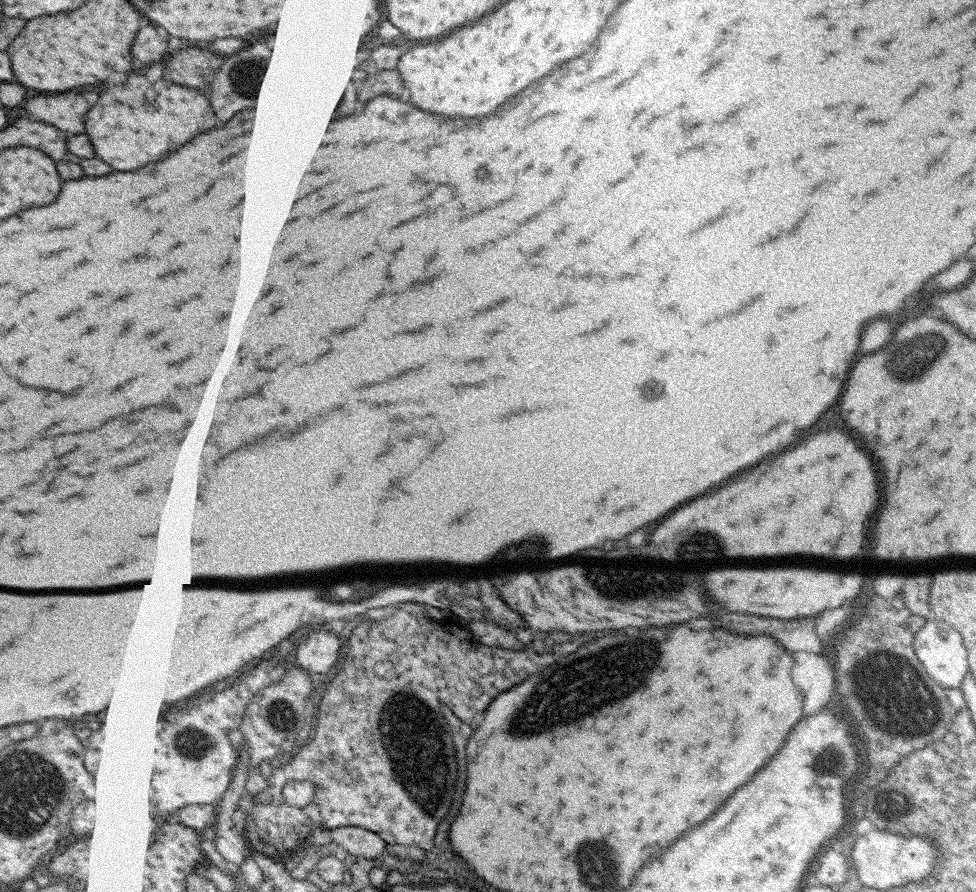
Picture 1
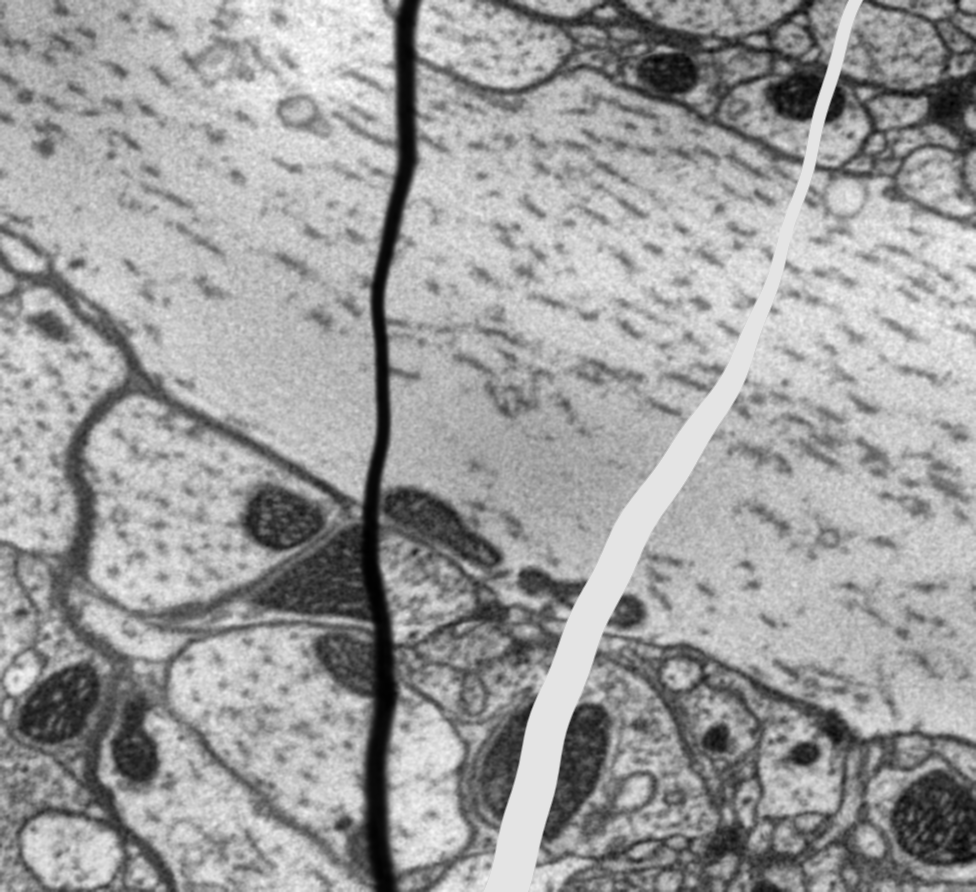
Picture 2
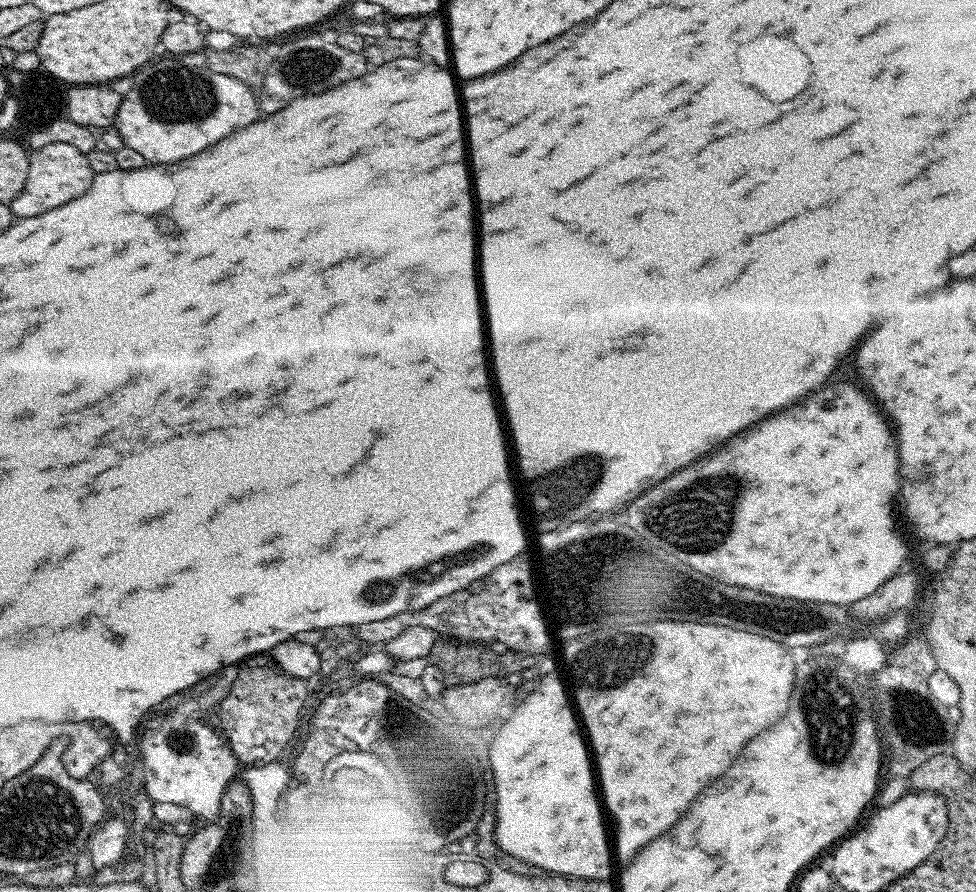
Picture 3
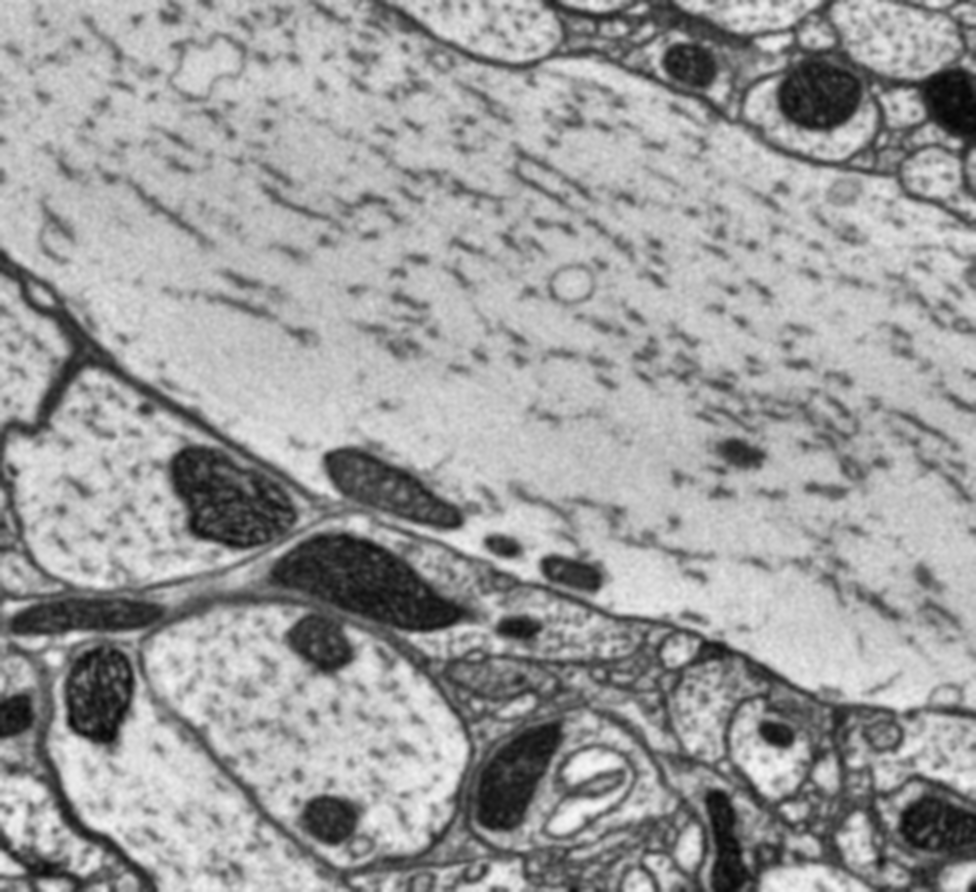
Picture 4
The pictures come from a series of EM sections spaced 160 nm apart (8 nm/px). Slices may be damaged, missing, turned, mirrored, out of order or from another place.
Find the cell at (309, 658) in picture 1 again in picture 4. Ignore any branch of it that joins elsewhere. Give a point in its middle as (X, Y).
(680, 649)

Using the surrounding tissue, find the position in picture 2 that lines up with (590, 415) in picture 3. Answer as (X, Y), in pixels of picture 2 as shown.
(371, 410)

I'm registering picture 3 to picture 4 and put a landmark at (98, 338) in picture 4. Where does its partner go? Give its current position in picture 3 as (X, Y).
(861, 339)

